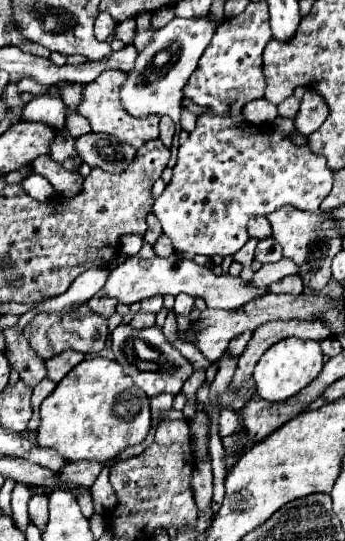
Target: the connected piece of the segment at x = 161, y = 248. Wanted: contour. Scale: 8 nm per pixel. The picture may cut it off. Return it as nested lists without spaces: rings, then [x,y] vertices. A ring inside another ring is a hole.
[[[165,235],[159,237],[159,241],[153,245],[153,249],[155,249],[155,253],[157,253],[159,257],[169,257],[171,253],[175,253],[175,249],[171,247],[171,239],[167,239]]]

